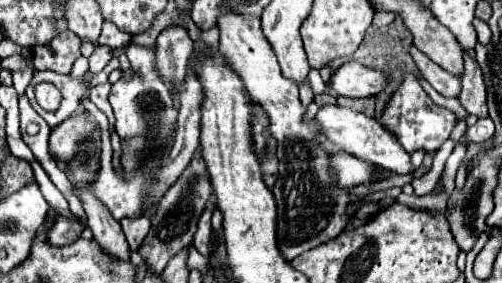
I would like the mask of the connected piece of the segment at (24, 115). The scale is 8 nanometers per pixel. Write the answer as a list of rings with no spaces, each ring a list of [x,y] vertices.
[[[19,96],[19,120],[21,120],[21,126],[19,126],[21,138],[31,148],[31,152],[35,154],[35,158],[41,162],[41,166],[45,168],[45,172],[49,174],[49,178],[57,186],[57,190],[65,196],[65,200],[67,200],[69,210],[73,212],[73,216],[77,216],[81,222],[85,222],[85,210],[83,210],[79,198],[73,194],[73,190],[71,190],[73,186],[69,184],[67,174],[57,166],[57,162],[49,154],[49,134],[51,134],[51,128],[31,108],[27,96]]]

